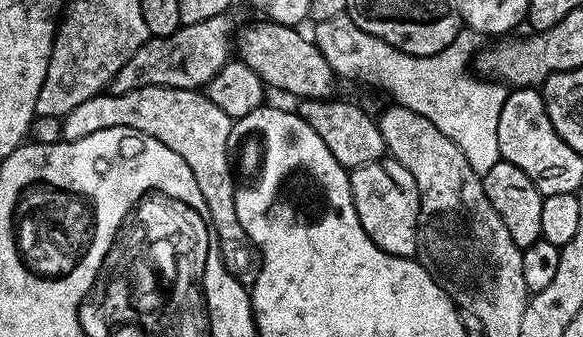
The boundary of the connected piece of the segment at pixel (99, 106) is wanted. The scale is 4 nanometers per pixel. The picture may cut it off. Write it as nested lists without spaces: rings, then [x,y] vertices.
[[[141,87],[128,93],[113,93],[104,91],[93,99],[85,99],[85,103],[73,107],[66,117],[62,118],[63,140],[76,141],[85,139],[85,135],[93,135],[93,131],[101,131],[109,127],[129,127],[157,139],[157,143],[165,143],[169,151],[177,151],[185,163],[189,163],[189,171],[193,171],[193,179],[197,179],[197,187],[201,187],[201,195],[205,195],[205,207],[209,207],[211,227],[215,231],[215,241],[221,259],[225,263],[225,271],[237,279],[237,283],[245,286],[255,284],[257,261],[247,257],[253,253],[249,235],[245,235],[245,227],[241,227],[241,219],[237,219],[237,203],[235,202],[236,174],[231,168],[229,147],[229,131],[233,127],[233,119],[208,99],[206,92],[193,89],[170,89],[169,87]]]

